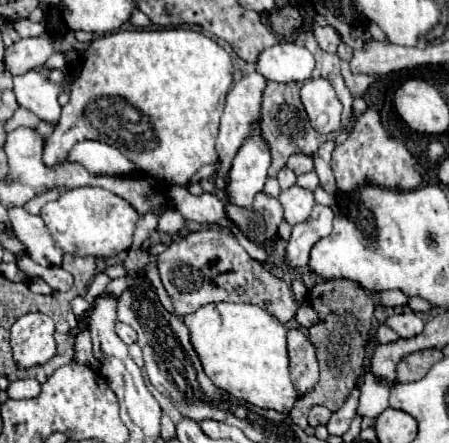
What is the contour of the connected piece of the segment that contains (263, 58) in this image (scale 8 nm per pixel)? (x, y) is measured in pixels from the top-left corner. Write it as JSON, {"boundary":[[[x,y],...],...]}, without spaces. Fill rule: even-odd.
{"boundary":[[[280,41],[260,53],[258,71],[276,83],[306,81],[314,71],[314,55],[302,45]]]}

